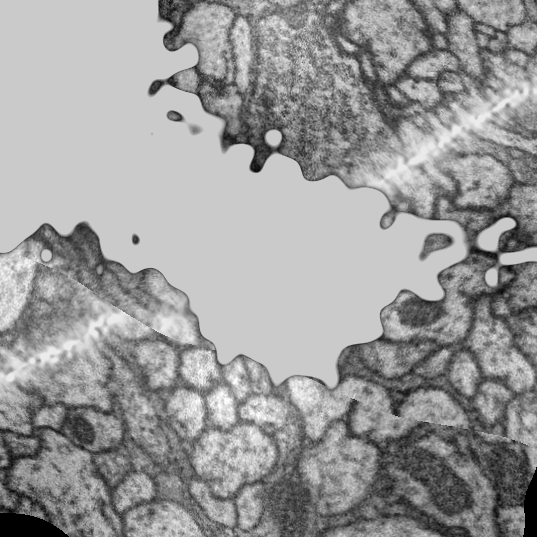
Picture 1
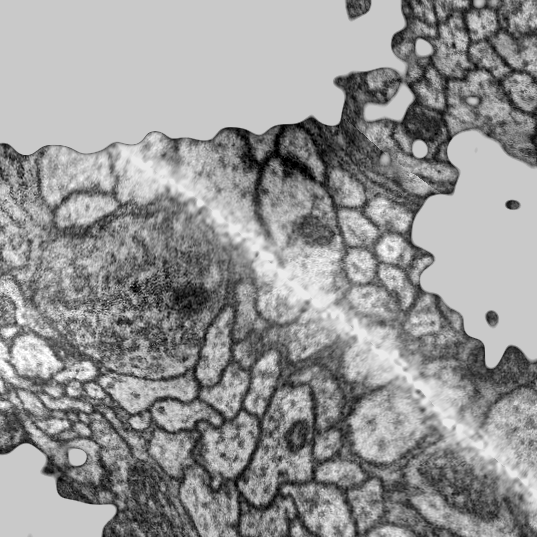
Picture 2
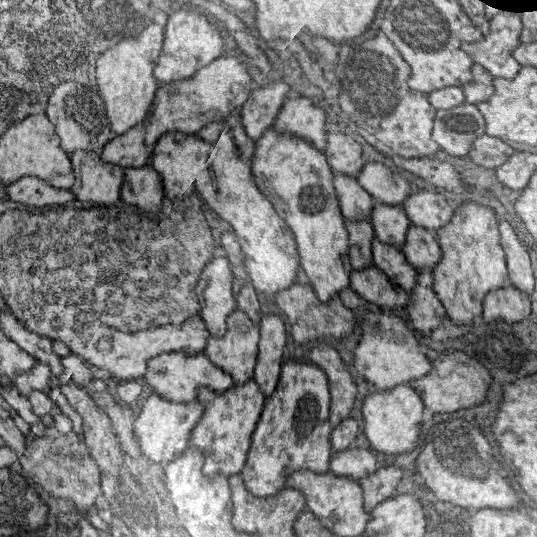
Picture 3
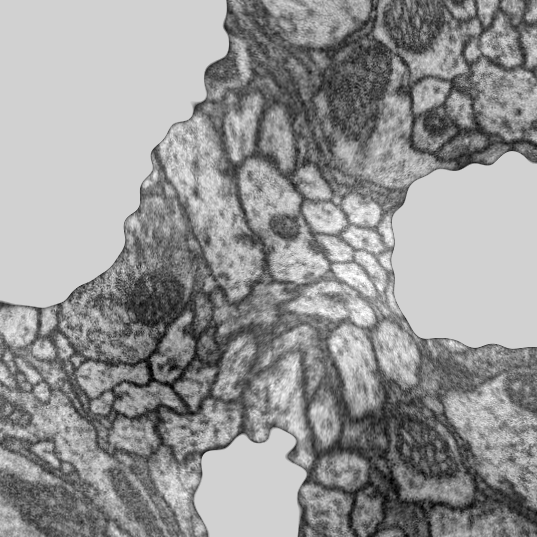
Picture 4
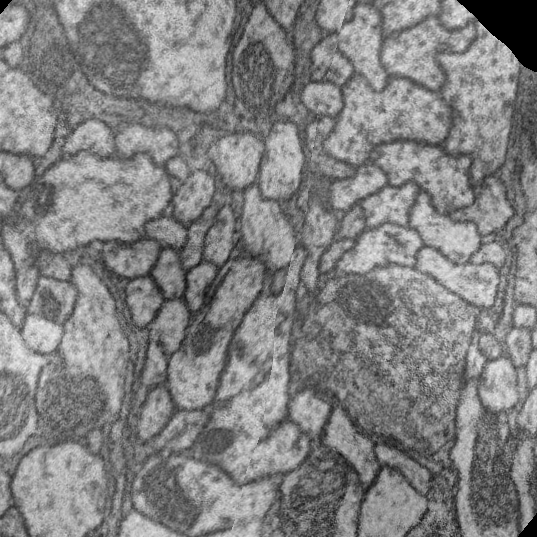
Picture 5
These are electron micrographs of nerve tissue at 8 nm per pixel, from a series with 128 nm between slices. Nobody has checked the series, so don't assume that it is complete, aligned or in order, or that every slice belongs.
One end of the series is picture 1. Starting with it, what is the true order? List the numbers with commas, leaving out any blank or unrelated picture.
1, 3, 2, 4, 5

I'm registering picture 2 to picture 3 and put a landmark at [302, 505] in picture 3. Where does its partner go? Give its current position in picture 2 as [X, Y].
[290, 511]

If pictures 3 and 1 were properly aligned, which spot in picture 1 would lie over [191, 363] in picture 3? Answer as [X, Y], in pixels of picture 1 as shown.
[414, 187]

